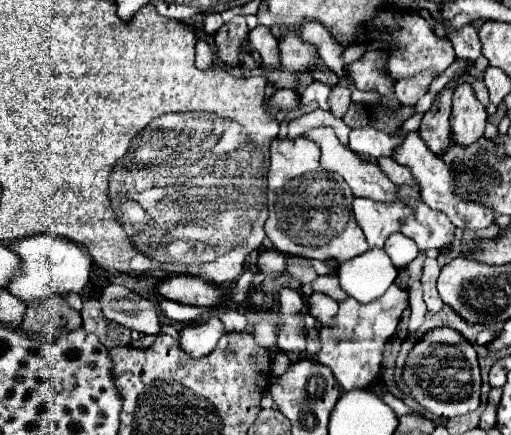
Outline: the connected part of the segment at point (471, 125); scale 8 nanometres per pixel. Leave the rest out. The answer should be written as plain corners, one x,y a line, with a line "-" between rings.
462,82
454,90
450,126
454,130
456,144
472,144
484,136
486,126
486,108
474,94
474,88
468,82

